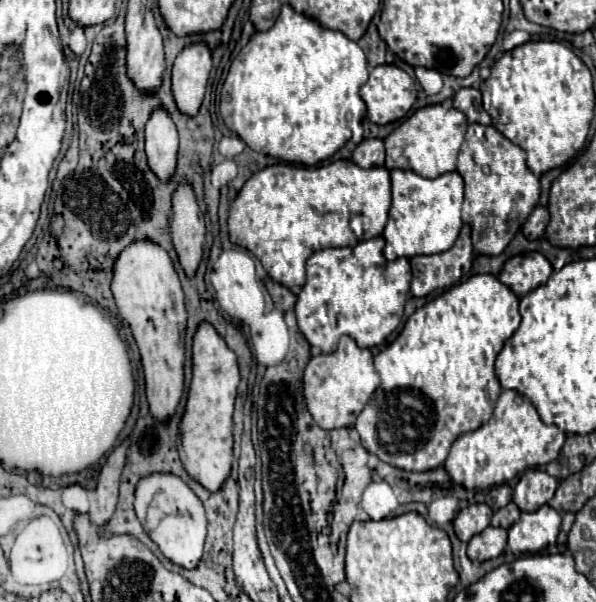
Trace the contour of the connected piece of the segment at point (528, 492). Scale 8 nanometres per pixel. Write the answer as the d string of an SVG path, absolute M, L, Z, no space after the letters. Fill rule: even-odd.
M526 470L516 488L514 488L514 496L512 502L522 510L522 512L532 512L538 510L540 506L548 504L548 500L554 496L558 488L558 480L552 478L546 472L540 470Z

